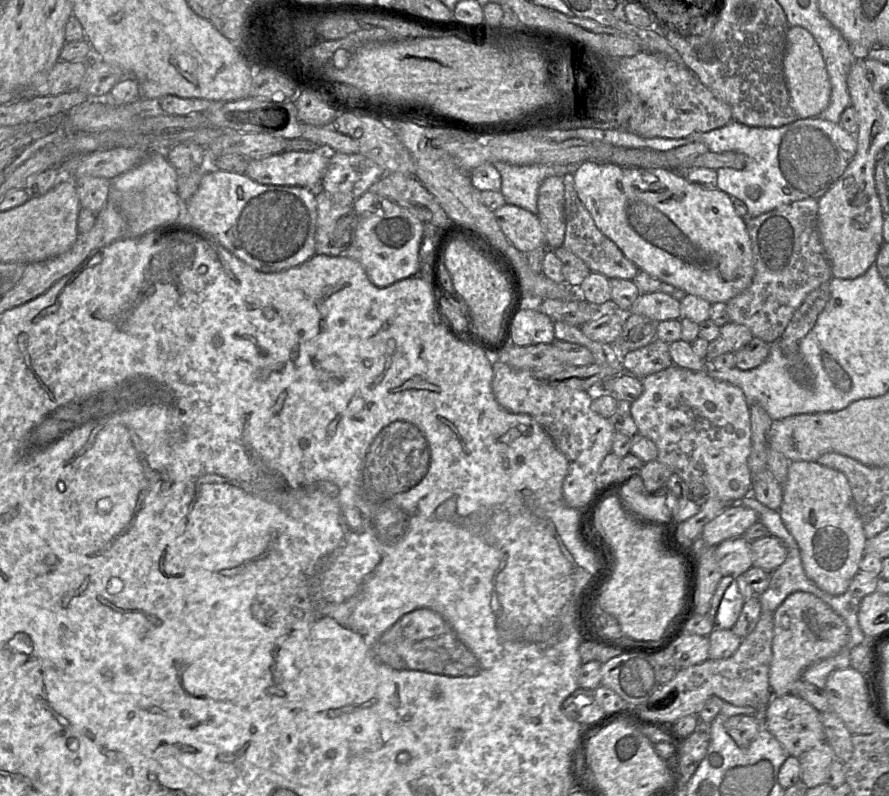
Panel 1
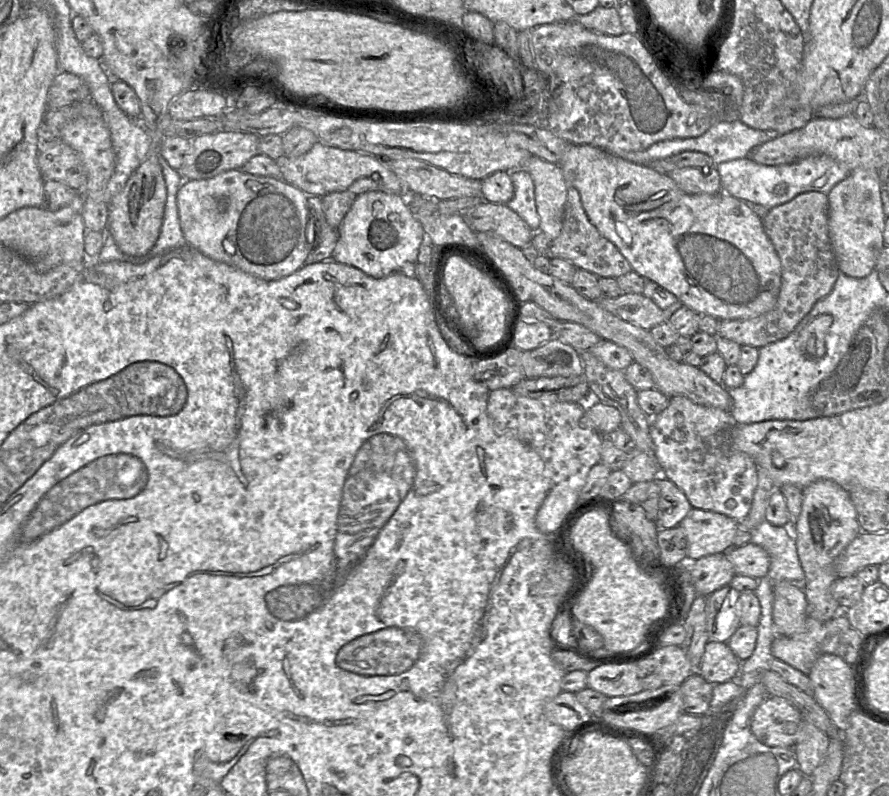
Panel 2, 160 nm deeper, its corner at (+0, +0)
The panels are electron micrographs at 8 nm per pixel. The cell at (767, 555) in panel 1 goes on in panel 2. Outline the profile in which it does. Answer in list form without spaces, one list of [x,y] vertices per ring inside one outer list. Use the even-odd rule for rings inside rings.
[[[752,542],[741,547],[732,547],[725,554],[736,574],[760,580],[769,571],[769,554],[762,547]]]

